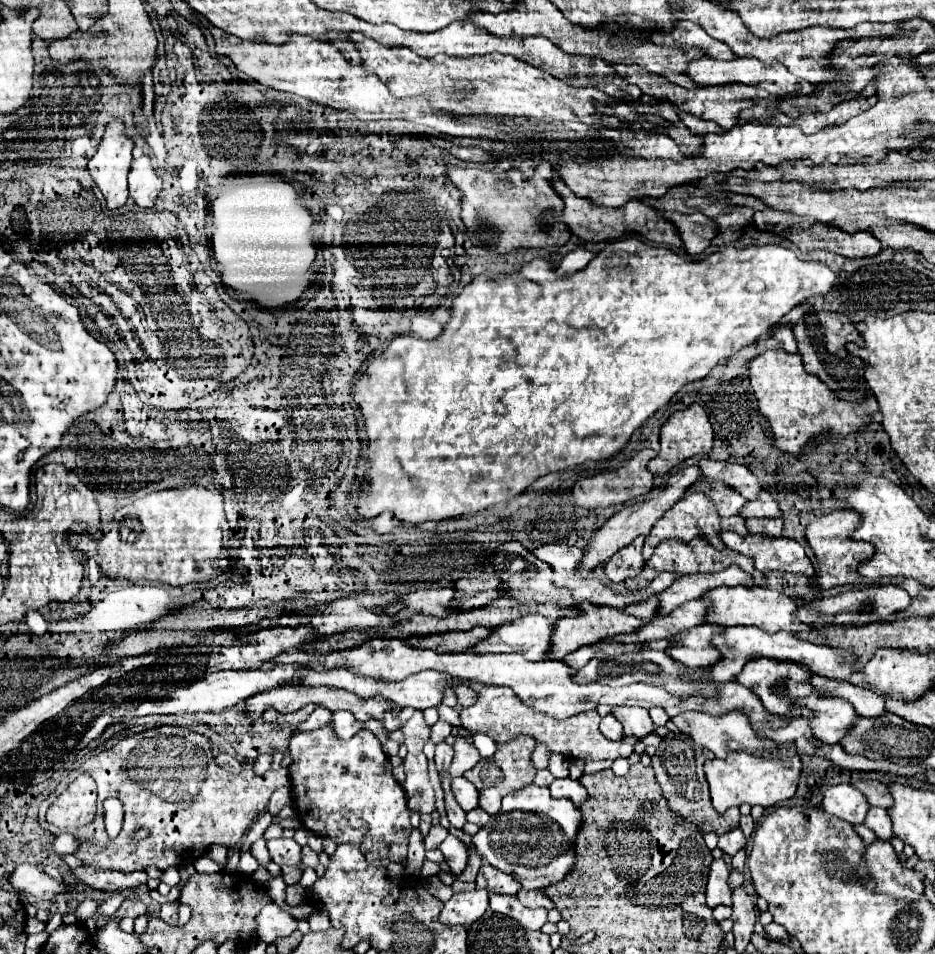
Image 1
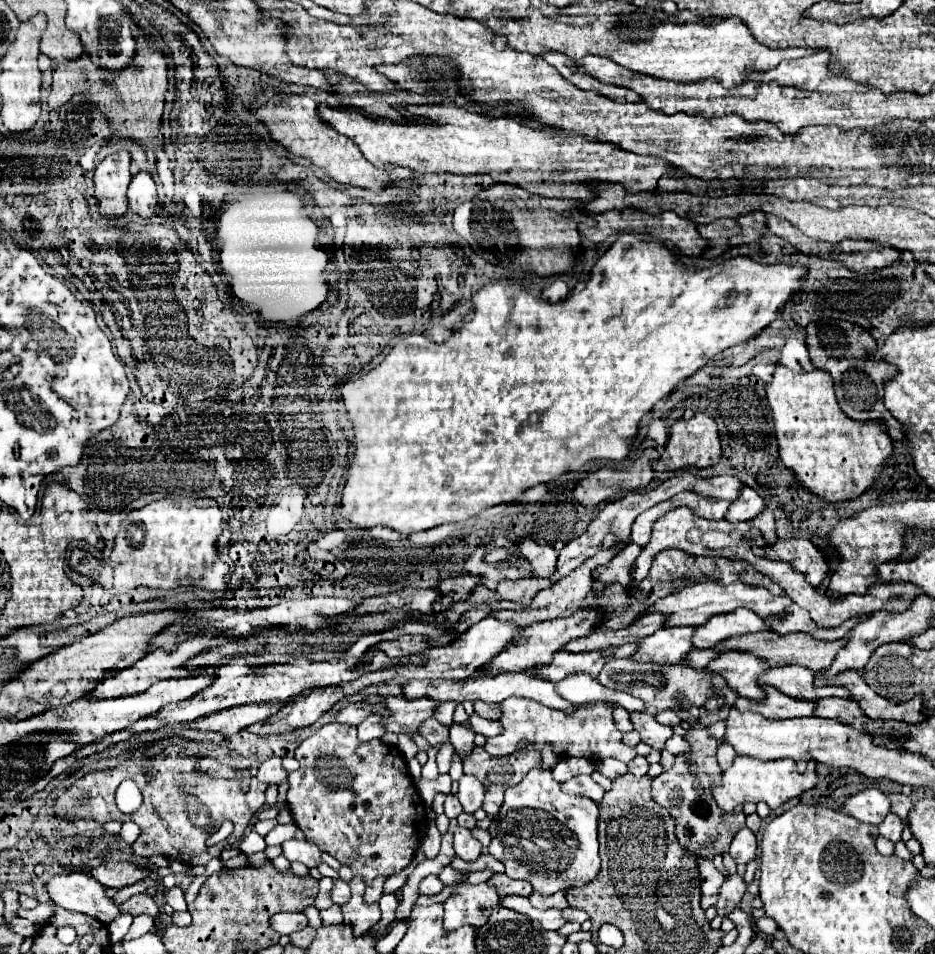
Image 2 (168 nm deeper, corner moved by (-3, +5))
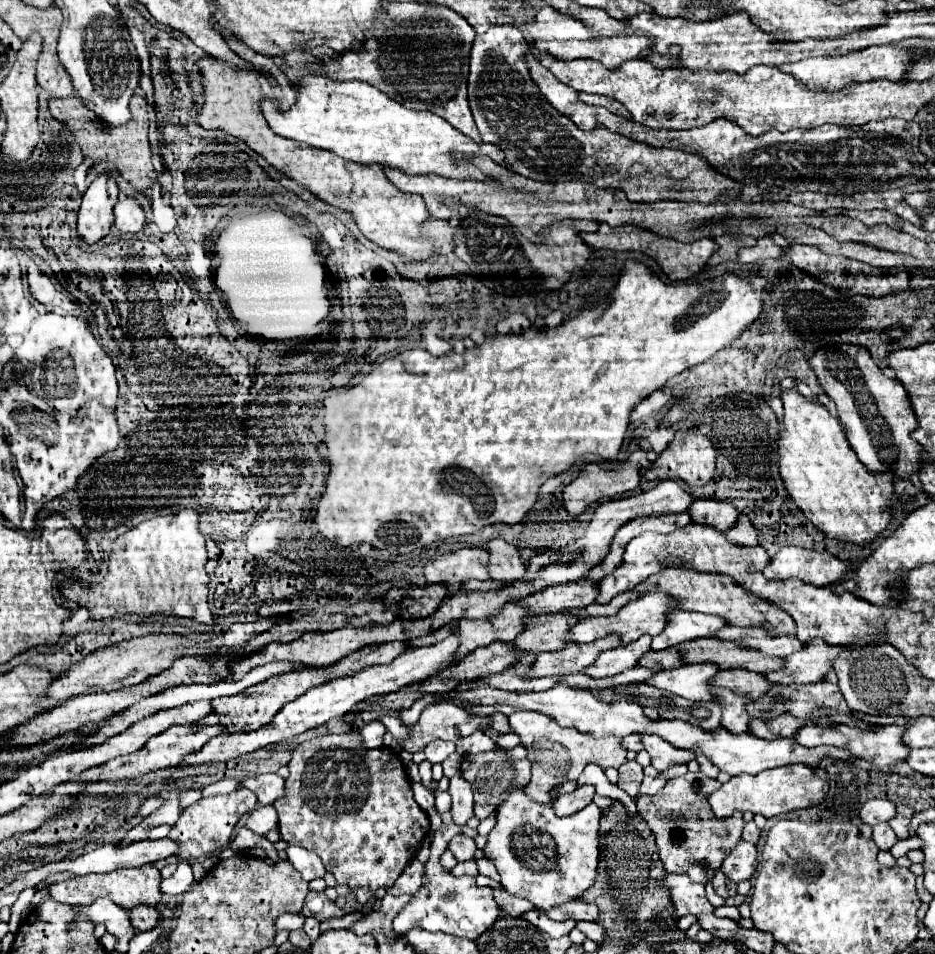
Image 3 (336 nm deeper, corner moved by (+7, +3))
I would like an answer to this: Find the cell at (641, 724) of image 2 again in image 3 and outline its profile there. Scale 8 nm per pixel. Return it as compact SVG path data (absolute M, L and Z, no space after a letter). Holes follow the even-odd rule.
M642 735L644 747L652 757L652 765L658 771L664 771L672 765L686 765L690 761L696 759L694 751L684 751L684 749L676 749L670 743L664 743L658 735Z

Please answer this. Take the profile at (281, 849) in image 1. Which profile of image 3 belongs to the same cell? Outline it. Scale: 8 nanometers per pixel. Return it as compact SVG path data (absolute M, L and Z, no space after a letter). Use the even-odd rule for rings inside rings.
M290 845L286 849L286 853L288 853L288 861L300 871L300 875L302 875L304 881L314 881L314 879L326 875L324 865L318 859L318 855L314 855L314 851L306 851L302 847Z

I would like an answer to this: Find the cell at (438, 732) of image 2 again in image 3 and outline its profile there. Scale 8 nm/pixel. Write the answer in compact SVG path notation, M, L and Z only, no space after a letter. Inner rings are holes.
M436 739L434 743L430 743L430 745L424 749L424 755L426 755L426 759L434 765L434 763L442 763L450 753L454 753L454 749L456 749L454 743Z

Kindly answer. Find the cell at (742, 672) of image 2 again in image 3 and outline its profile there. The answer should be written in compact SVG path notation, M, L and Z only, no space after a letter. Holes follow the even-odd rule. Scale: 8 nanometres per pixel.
M712 663L686 665L686 667L678 667L678 669L658 671L644 683L652 685L656 689L662 689L662 691L670 691L670 693L690 699L690 701L712 701L714 697L710 695L710 679L718 671L720 669Z

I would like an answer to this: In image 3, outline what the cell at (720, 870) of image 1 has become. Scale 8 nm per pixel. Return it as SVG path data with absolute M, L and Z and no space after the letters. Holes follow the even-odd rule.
M670 873L662 881L662 887L670 889L670 901L674 903L674 913L678 917L698 915L698 913L714 913L714 907L706 899L704 887L698 883L692 883L686 875Z

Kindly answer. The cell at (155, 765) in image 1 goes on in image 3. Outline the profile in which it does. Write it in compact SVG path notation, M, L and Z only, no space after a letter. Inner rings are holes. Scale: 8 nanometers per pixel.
M240 789L230 795L218 795L218 797L206 797L190 805L186 811L180 813L178 823L170 831L170 839L174 839L180 845L178 857L182 859L194 859L210 855L222 847L228 845L234 825L244 813L250 813L256 807L256 795L248 789Z

